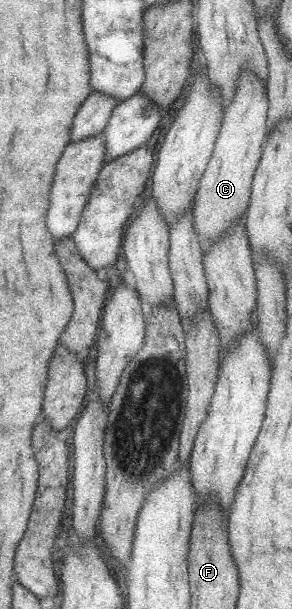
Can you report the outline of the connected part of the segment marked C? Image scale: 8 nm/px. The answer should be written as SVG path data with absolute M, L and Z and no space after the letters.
M242 69L241 76L237 78L237 86L233 90L233 98L229 106L225 108L221 117L220 130L214 142L214 149L202 173L192 205L193 231L197 234L198 242L202 250L212 245L214 239L218 239L222 233L235 226L237 218L243 217L248 206L251 193L252 177L260 162L261 147L267 138L266 120L269 102L265 96L266 84L259 80L250 69Z

